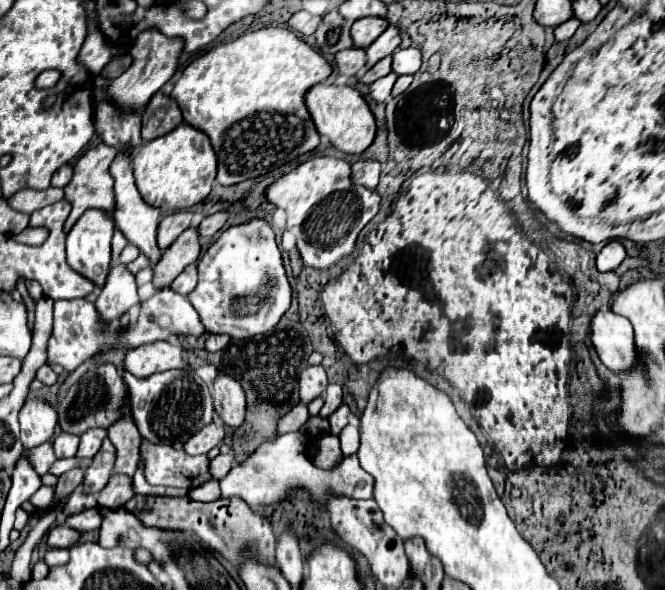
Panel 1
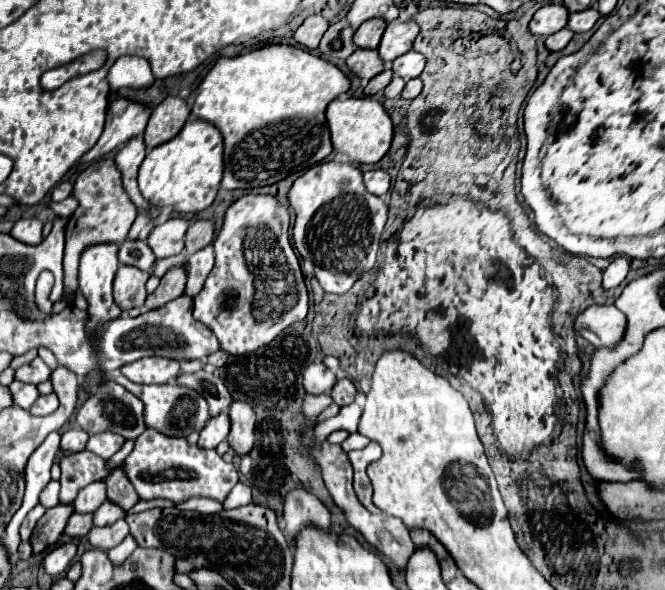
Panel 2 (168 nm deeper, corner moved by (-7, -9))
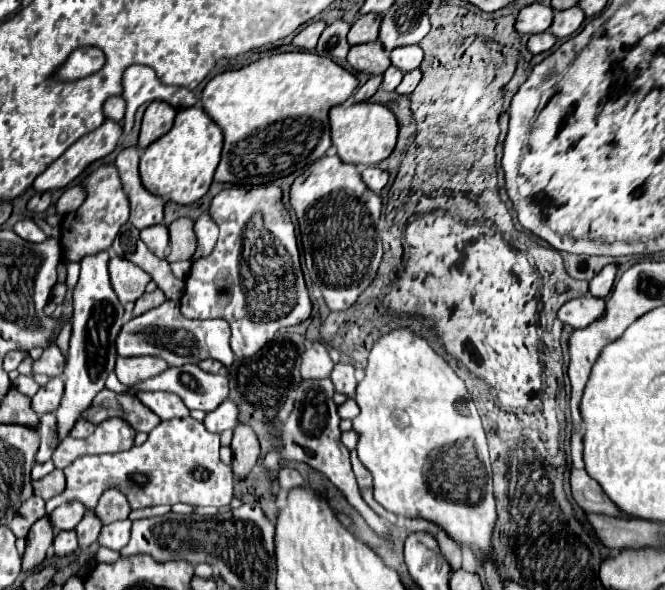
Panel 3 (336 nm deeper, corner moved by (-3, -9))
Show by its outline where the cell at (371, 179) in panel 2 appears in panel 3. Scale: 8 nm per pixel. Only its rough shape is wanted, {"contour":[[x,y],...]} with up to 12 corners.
{"contour":[[377,166],[361,172],[361,178],[373,192],[381,192],[389,174]]}

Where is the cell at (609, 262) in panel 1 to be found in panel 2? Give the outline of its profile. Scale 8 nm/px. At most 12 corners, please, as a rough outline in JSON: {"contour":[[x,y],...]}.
{"contour":[[615,258],[603,272],[603,286],[617,288],[629,272],[627,258]]}

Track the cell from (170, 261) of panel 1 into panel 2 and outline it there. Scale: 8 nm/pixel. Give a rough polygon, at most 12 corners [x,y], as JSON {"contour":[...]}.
{"contour":[[187,264],[171,268],[147,296],[147,310],[179,298],[187,284]]}

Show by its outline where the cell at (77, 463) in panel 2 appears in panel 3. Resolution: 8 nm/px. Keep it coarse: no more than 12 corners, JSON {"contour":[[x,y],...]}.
{"contour":[[191,416],[161,421],[127,452],[81,456],[47,512],[95,510],[115,488],[133,510],[221,508],[231,466],[219,434]]}

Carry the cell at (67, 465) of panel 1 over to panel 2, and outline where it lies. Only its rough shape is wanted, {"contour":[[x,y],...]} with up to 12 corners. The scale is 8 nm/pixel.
{"contour":[[126,440],[106,463],[108,469],[120,465],[134,448],[135,440]]}

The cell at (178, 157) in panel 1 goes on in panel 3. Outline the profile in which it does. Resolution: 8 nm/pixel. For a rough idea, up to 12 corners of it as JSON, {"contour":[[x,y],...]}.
{"contour":[[179,110],[139,164],[149,192],[191,204],[209,190],[223,132]]}

